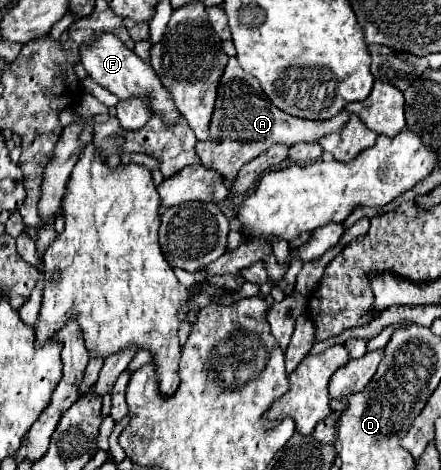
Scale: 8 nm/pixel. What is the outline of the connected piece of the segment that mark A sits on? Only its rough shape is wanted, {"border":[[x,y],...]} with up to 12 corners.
{"border":[[235,57],[223,71],[211,139],[195,151],[233,181],[275,143],[341,131],[283,113]]}

